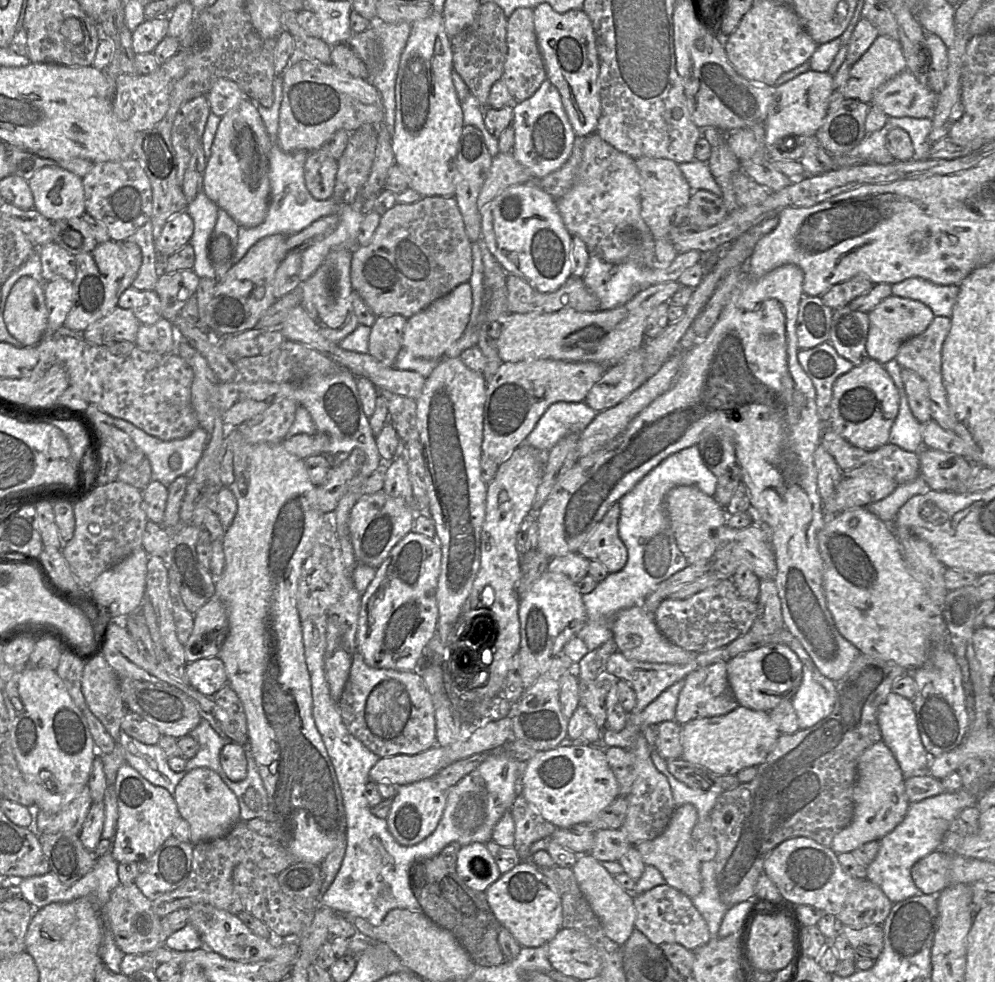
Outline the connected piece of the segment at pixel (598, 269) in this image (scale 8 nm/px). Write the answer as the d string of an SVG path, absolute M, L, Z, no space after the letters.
M590 254L583 280L599 299L600 310L608 310L625 304L645 289L644 269L635 261L615 264Z

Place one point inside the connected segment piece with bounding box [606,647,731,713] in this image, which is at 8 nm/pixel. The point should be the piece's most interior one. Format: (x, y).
(648, 680)

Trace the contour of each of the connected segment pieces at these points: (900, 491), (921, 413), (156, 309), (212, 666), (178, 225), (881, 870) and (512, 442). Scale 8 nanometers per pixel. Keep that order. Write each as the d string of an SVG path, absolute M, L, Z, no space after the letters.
M921 475L913 481L898 485L886 498L873 502L865 508L876 515L880 520L891 525L895 520L898 510L913 496L925 494L931 488Z
M901 370L901 378L912 414L920 424L932 420L930 396L926 381L916 372Z
M130 286L120 296L118 307L131 310L141 324L152 325L162 318L161 303L154 290L137 290Z
M219 657L200 659L185 667L189 685L207 697L213 697L227 684L225 666Z
M186 211L174 215L165 223L159 237L154 240L156 251L166 257L171 256L189 243L193 231L194 222Z
M962 788L956 792L944 792L916 803L910 803L903 821L879 840L880 847L877 856L866 866L866 878L878 885L893 904L920 894L911 876L913 865L925 856L941 849L944 835L951 829L956 817L962 810L976 807L979 797Z
M536 359L503 362L486 387L482 454L498 464L523 444L550 405L556 402L582 402L607 366L587 361L573 362Z

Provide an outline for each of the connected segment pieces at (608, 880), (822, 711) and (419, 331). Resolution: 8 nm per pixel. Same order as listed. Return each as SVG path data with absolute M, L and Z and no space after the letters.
M582 854L571 868L579 888L599 918L605 934L615 943L623 946L635 928L635 907L633 895L625 891L591 854Z
M795 638L790 645L802 664L802 680L791 699L799 729L814 726L831 714L836 701L835 682L823 676Z
M465 282L407 319L403 331L402 350L418 358L435 359L442 356L464 333L471 311L472 288L469 282Z

